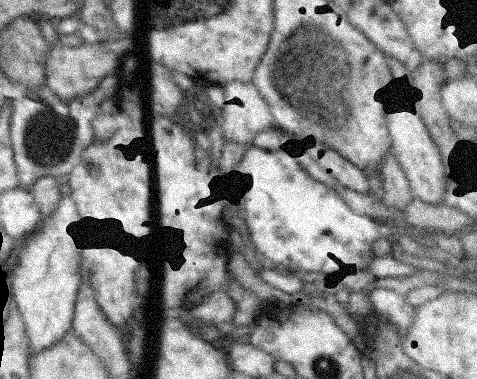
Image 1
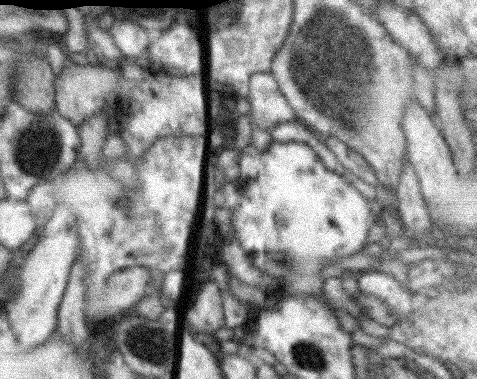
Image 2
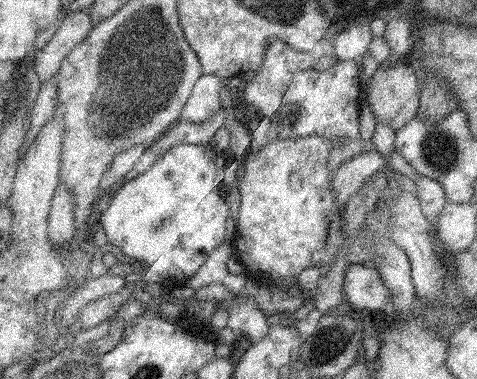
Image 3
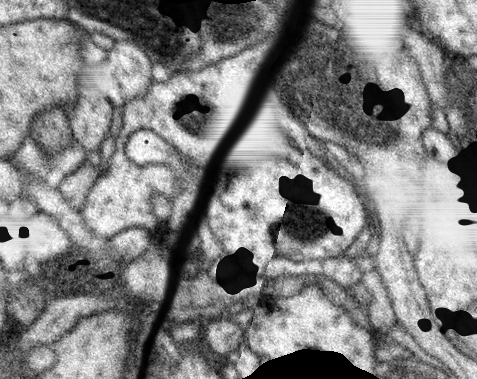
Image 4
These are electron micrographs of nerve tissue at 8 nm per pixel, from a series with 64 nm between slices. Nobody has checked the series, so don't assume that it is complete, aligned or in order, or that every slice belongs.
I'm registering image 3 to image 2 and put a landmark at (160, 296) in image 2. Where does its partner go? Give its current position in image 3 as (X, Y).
(325, 293)

